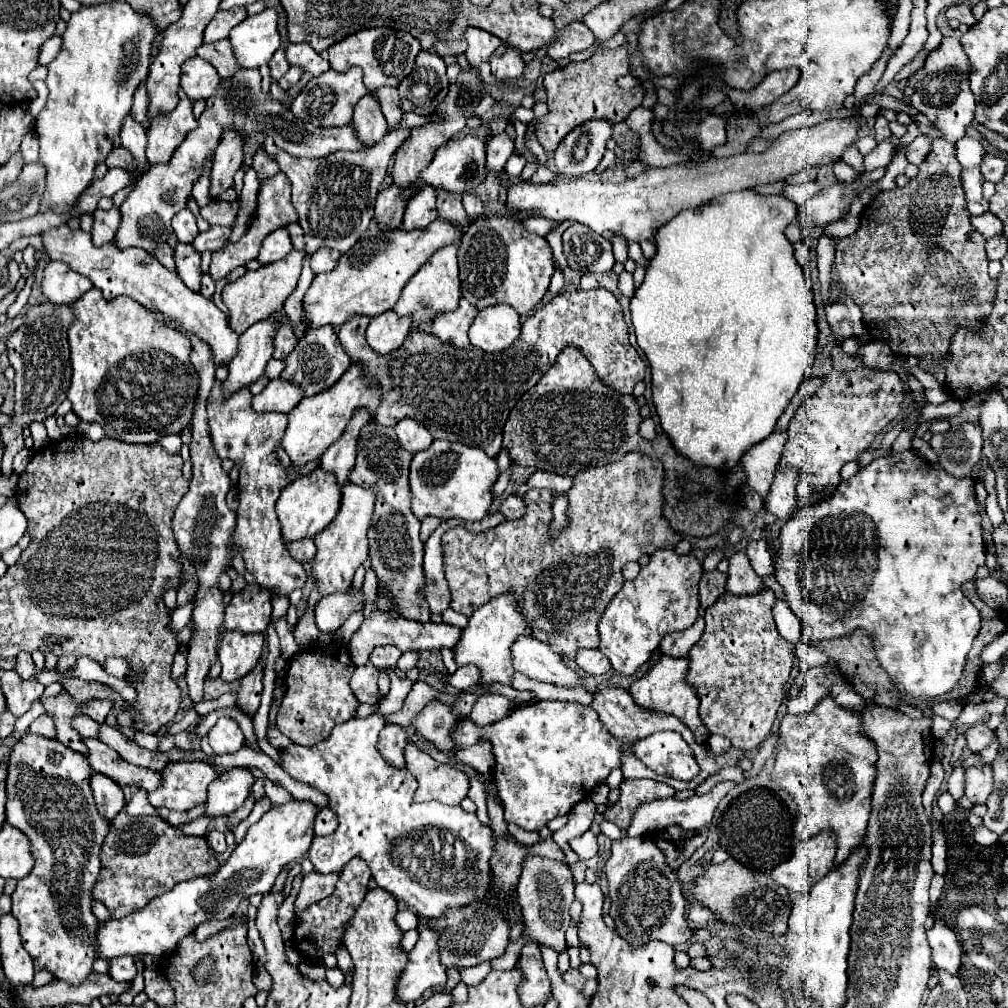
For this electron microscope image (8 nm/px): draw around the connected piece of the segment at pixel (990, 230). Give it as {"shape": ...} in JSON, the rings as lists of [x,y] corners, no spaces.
{"shape":[[[985,212],[985,214],[981,214],[981,216],[971,216],[971,226],[973,226],[977,232],[981,232],[985,238],[997,236],[997,234],[1001,234],[1001,230],[1003,230],[1003,224],[999,222],[999,218],[995,218],[995,216],[989,214],[989,212]]]}

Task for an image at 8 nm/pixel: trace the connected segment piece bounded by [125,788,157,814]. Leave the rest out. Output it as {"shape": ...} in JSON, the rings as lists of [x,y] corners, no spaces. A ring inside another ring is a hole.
{"shape":[[[137,788],[137,792],[133,794],[133,798],[127,802],[127,812],[129,814],[157,814],[155,808],[149,806],[147,802],[147,792],[145,788]]]}

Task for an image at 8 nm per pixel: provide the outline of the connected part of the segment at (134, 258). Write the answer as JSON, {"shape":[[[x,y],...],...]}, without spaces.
{"shape":[[[59,226],[59,230],[51,230],[43,234],[43,246],[49,254],[49,260],[61,260],[71,268],[75,268],[79,274],[87,276],[95,284],[95,288],[103,292],[107,300],[113,300],[125,294],[141,302],[147,310],[159,310],[163,316],[177,320],[179,332],[199,334],[199,338],[211,344],[217,366],[221,362],[229,364],[229,360],[235,356],[239,338],[231,330],[225,314],[209,298],[203,298],[201,294],[195,294],[193,290],[189,290],[175,272],[159,264],[147,250],[139,250],[139,248],[119,250],[113,242],[97,248],[91,244],[91,234],[83,230],[69,230],[67,226]]]}

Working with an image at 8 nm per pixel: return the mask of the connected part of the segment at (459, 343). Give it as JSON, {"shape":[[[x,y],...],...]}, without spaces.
{"shape":[[[465,298],[459,300],[459,308],[453,312],[437,314],[431,322],[431,334],[437,336],[445,344],[453,344],[457,348],[469,348],[467,330],[477,314],[477,308],[469,304]]]}

